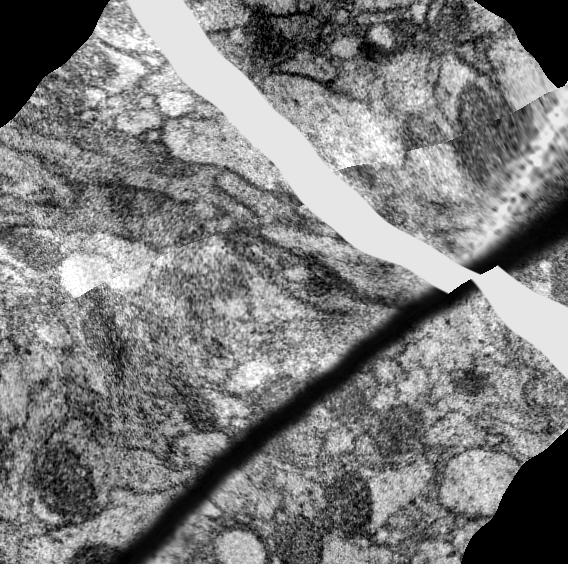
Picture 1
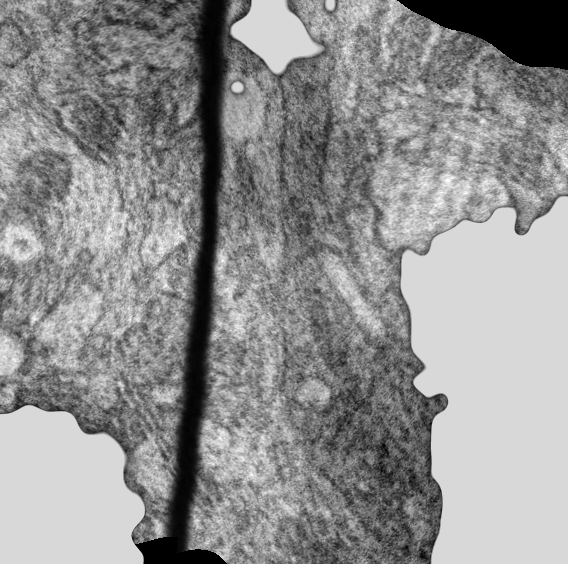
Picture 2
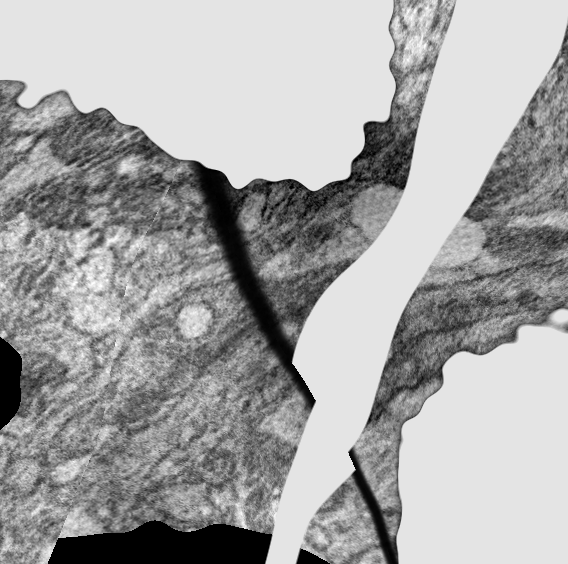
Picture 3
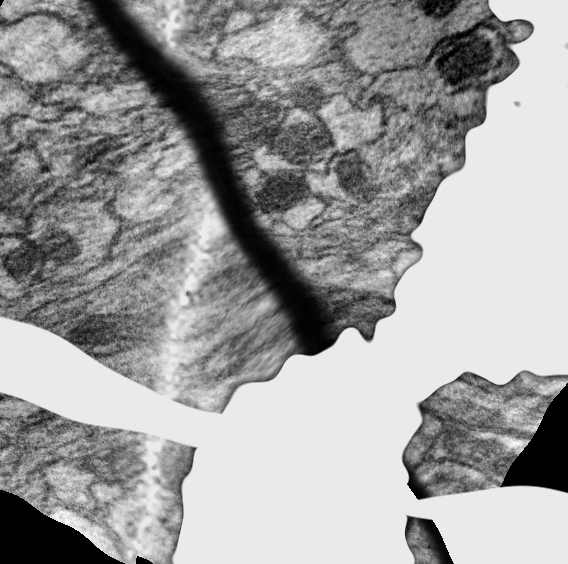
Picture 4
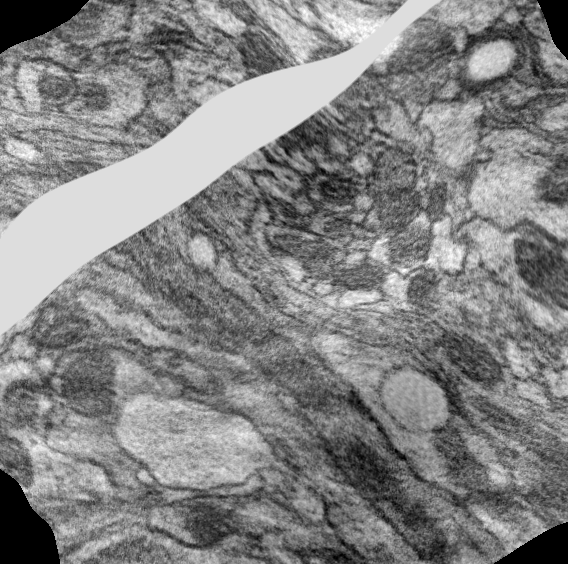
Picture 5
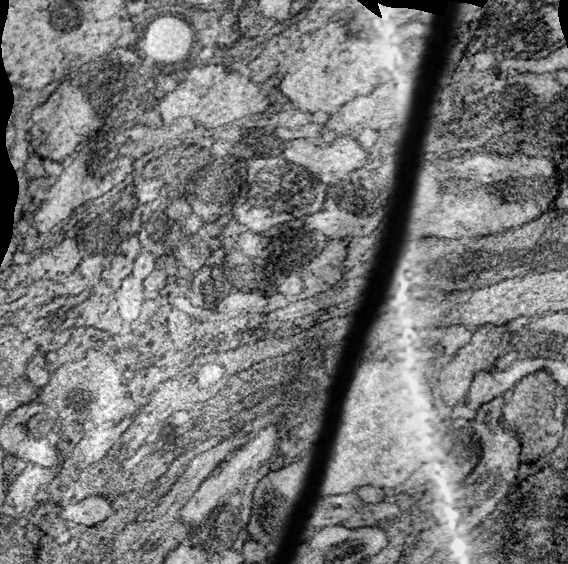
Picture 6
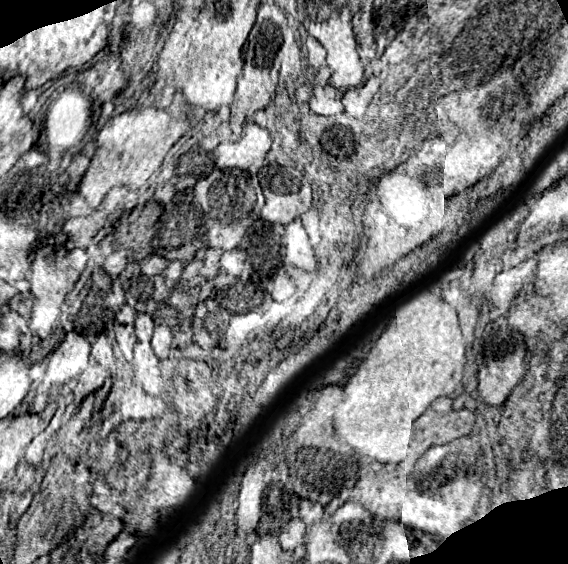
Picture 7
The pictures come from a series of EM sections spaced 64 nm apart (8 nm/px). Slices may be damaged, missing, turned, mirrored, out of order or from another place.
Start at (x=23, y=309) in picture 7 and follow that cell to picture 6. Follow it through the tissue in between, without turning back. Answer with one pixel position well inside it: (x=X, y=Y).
(x=37, y=189)

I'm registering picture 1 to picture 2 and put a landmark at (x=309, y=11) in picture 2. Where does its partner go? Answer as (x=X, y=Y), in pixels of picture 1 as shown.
(x=1, y=174)

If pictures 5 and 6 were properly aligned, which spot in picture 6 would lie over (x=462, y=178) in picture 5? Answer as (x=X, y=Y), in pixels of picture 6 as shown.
(x=272, y=109)

